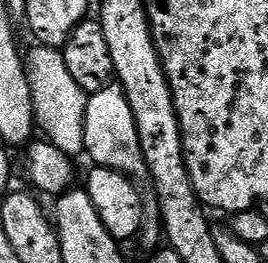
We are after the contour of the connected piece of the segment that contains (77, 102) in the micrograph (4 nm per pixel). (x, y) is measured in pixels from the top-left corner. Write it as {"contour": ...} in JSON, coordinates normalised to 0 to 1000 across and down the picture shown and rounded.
{"contour":[[[138,167],[134,186],[101,190],[97,259],[104,312],[119,335],[119,388],[134,426],[134,471],[157,494],[160,517],[216,574],[284,605],[313,582],[313,471],[321,468],[321,407],[332,357],[276,316],[261,270],[246,270],[246,224],[235,198]]]}

